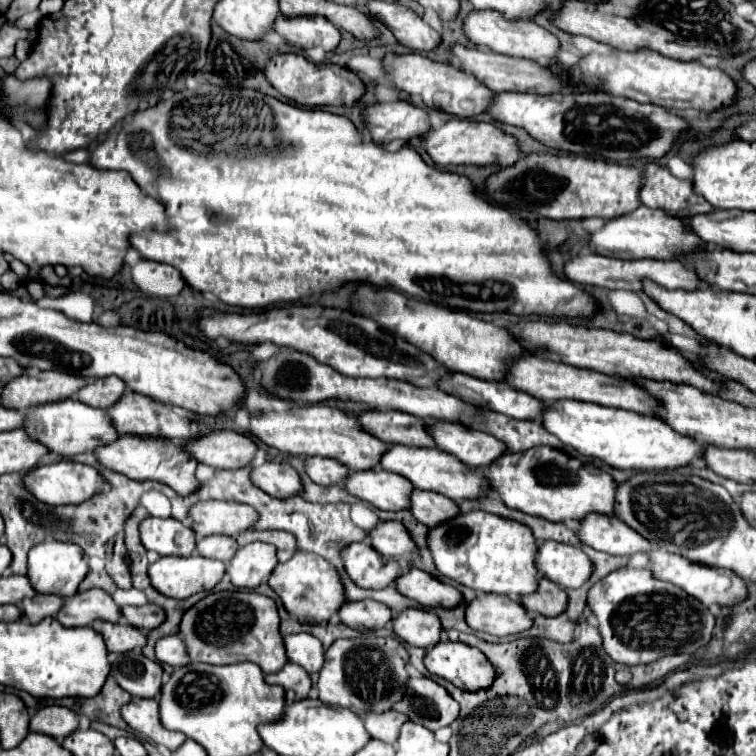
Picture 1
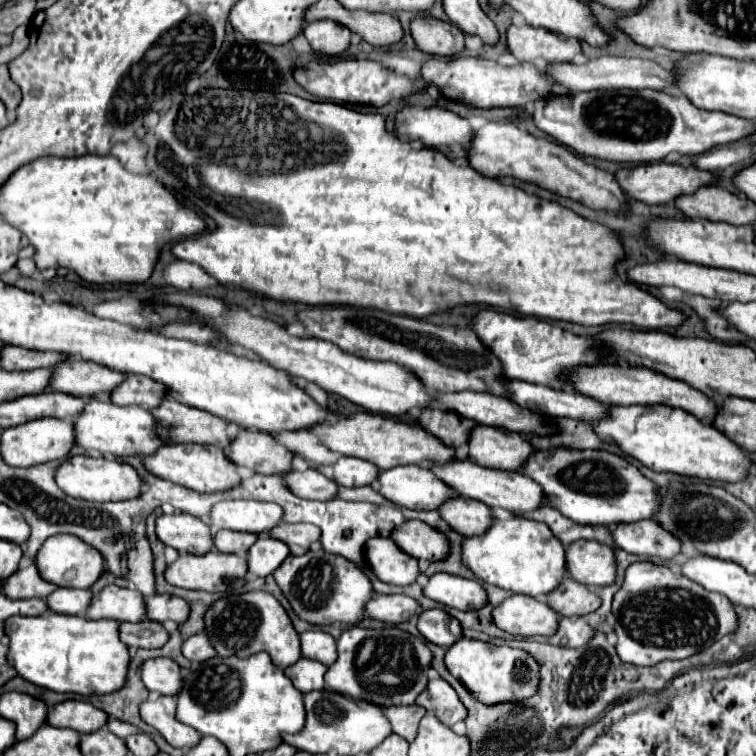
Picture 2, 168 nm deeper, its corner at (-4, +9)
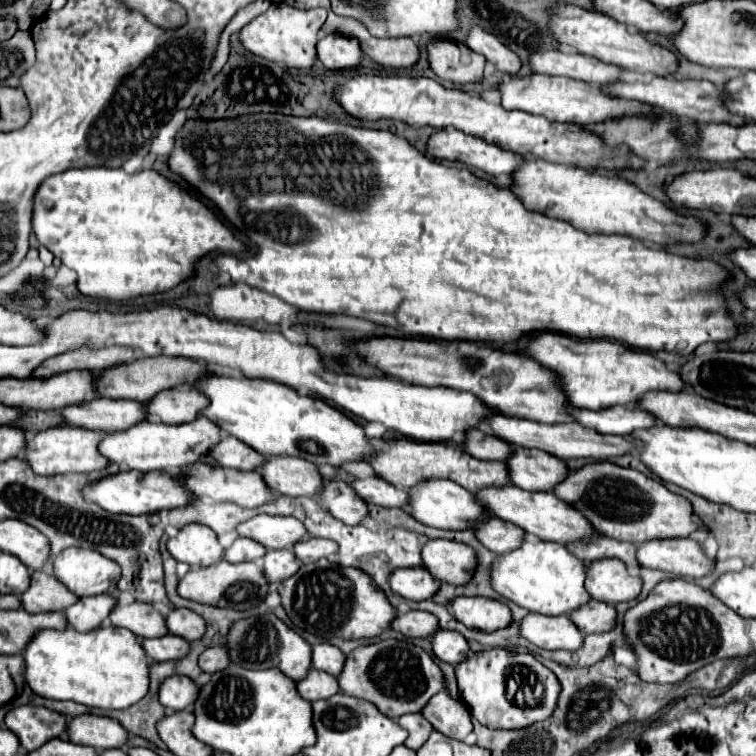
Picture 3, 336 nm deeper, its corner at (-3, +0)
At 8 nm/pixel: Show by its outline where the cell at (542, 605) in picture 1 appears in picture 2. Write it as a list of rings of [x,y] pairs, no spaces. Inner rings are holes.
[[[566,578],[560,588],[556,588],[552,594],[548,594],[548,604],[556,608],[562,616],[584,616],[600,608],[602,600],[598,594],[594,594],[588,586]]]

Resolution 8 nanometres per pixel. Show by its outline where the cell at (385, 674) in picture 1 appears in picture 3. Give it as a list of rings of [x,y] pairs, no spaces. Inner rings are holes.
[[[397,639],[359,645],[353,649],[345,659],[345,667],[337,681],[343,693],[373,703],[389,719],[397,719],[405,713],[419,713],[427,701],[445,687],[443,673],[435,661],[415,643]]]

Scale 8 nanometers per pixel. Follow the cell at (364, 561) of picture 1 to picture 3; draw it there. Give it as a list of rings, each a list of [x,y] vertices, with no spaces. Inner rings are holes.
[[[411,567],[411,569],[393,569],[389,577],[391,591],[411,599],[411,601],[423,601],[435,595],[439,589],[431,573],[427,573],[425,567]]]

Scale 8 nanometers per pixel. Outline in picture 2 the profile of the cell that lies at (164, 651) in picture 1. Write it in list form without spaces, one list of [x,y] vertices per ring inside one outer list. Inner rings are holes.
[[[196,634],[184,642],[182,654],[192,662],[206,662],[216,656],[216,650],[212,650],[212,644],[206,634]]]

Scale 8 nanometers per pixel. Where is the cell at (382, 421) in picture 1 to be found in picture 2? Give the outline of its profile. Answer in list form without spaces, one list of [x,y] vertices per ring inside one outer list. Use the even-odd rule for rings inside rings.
[[[440,406],[422,410],[420,424],[422,428],[426,428],[434,436],[438,436],[444,444],[450,444],[450,446],[468,444],[468,438],[470,438],[468,432],[472,432],[472,426],[476,426],[476,422],[456,416],[456,412],[444,410]]]

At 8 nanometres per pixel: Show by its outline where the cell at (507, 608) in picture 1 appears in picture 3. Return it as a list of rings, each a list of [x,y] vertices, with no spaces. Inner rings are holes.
[[[529,613],[519,623],[519,635],[541,649],[575,651],[583,643],[579,629],[569,621],[567,615],[547,617],[539,613]]]

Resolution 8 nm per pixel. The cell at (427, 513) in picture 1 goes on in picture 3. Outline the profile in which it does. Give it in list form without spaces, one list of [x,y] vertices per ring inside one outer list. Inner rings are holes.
[[[485,515],[473,523],[473,533],[487,549],[491,549],[497,555],[503,555],[523,541],[523,529],[515,527],[513,523],[507,523],[495,515]]]

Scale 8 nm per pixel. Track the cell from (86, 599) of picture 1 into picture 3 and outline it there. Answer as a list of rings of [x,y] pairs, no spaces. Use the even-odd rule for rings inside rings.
[[[131,603],[131,605],[115,605],[115,611],[109,613],[107,623],[113,627],[125,627],[133,631],[137,637],[163,637],[167,635],[165,619],[157,613],[149,603]]]

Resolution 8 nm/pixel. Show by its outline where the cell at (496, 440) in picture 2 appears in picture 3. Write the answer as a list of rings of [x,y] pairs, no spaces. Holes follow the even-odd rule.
[[[515,447],[505,463],[511,483],[527,491],[551,491],[567,475],[565,461],[541,449]]]

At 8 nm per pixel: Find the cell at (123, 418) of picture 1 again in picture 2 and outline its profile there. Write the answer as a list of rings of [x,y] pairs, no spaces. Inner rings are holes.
[[[166,398],[160,408],[152,410],[152,414],[158,420],[160,432],[168,436],[172,444],[176,442],[210,444],[226,452],[232,442],[232,436],[226,430],[228,428],[226,420],[210,412],[180,404],[172,398]]]

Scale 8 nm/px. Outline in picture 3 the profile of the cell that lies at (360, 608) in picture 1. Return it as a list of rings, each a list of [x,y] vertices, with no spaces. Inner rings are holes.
[[[427,611],[397,613],[391,621],[391,629],[403,633],[405,637],[431,637],[437,631],[437,619]]]

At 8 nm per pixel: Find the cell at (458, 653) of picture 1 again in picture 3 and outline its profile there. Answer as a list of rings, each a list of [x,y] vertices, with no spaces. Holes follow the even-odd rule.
[[[497,647],[493,651],[471,653],[463,663],[455,665],[455,675],[461,699],[467,703],[471,715],[481,725],[491,729],[521,729],[535,721],[547,719],[553,713],[561,691],[561,685],[553,671],[539,663],[531,653],[513,653],[503,647]],[[517,689],[519,705],[515,705],[513,699],[513,695],[517,695]]]

